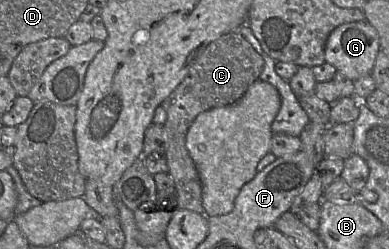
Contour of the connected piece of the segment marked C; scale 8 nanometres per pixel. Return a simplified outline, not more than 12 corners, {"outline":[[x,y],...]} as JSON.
{"outline":[[240,29],[209,43],[161,103],[179,209],[204,214],[186,148],[196,117],[238,101],[263,58]]}

